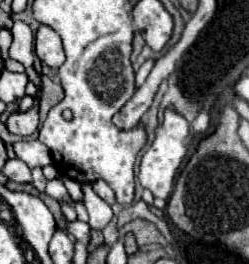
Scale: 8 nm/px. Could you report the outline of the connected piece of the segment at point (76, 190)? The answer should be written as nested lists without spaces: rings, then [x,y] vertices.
[[[58,174],[58,178],[62,178],[62,182],[64,182],[64,186],[68,188],[68,192],[70,192],[70,196],[72,196],[72,200],[82,202],[82,186],[80,186],[76,180],[70,180],[70,178],[62,176],[62,174]]]

